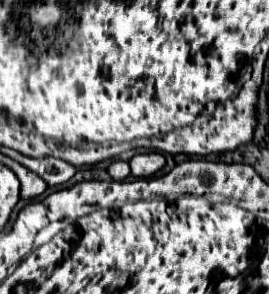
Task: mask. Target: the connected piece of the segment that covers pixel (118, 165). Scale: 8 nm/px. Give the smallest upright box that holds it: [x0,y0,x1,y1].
[107,160,131,180]

